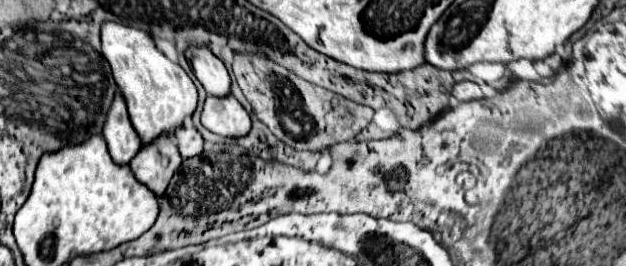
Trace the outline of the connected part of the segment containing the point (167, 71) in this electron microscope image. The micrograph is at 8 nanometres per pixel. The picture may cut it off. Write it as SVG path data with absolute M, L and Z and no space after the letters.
M106 22L102 26L102 54L112 68L118 90L126 100L130 122L144 146L152 144L162 134L174 136L184 120L194 114L198 106L198 92L194 82L180 64L170 62L162 52L158 52L148 32L116 22Z

